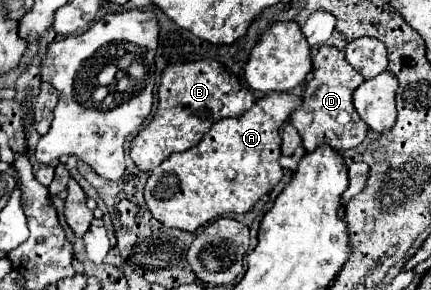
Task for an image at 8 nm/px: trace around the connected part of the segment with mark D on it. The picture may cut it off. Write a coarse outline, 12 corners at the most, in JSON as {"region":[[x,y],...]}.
{"region":[[320,47],[290,121],[306,151],[360,145],[352,105],[364,81],[342,49]]}

